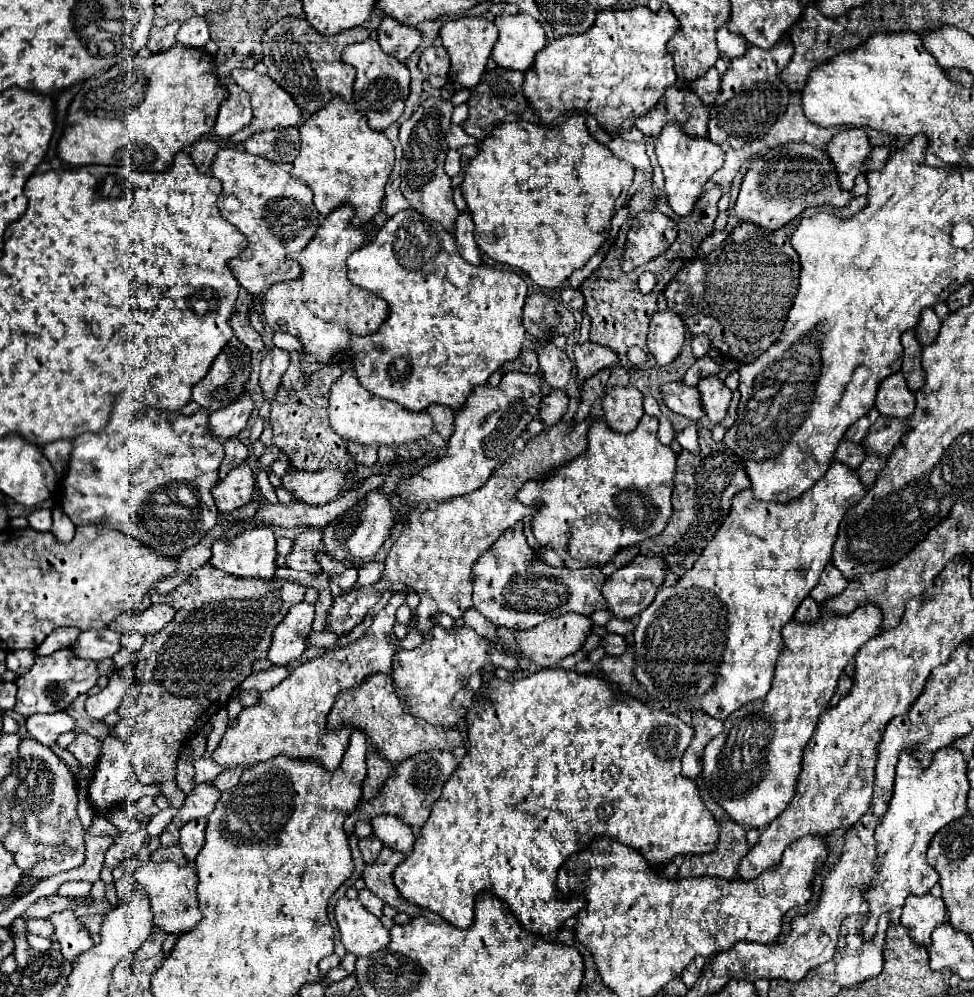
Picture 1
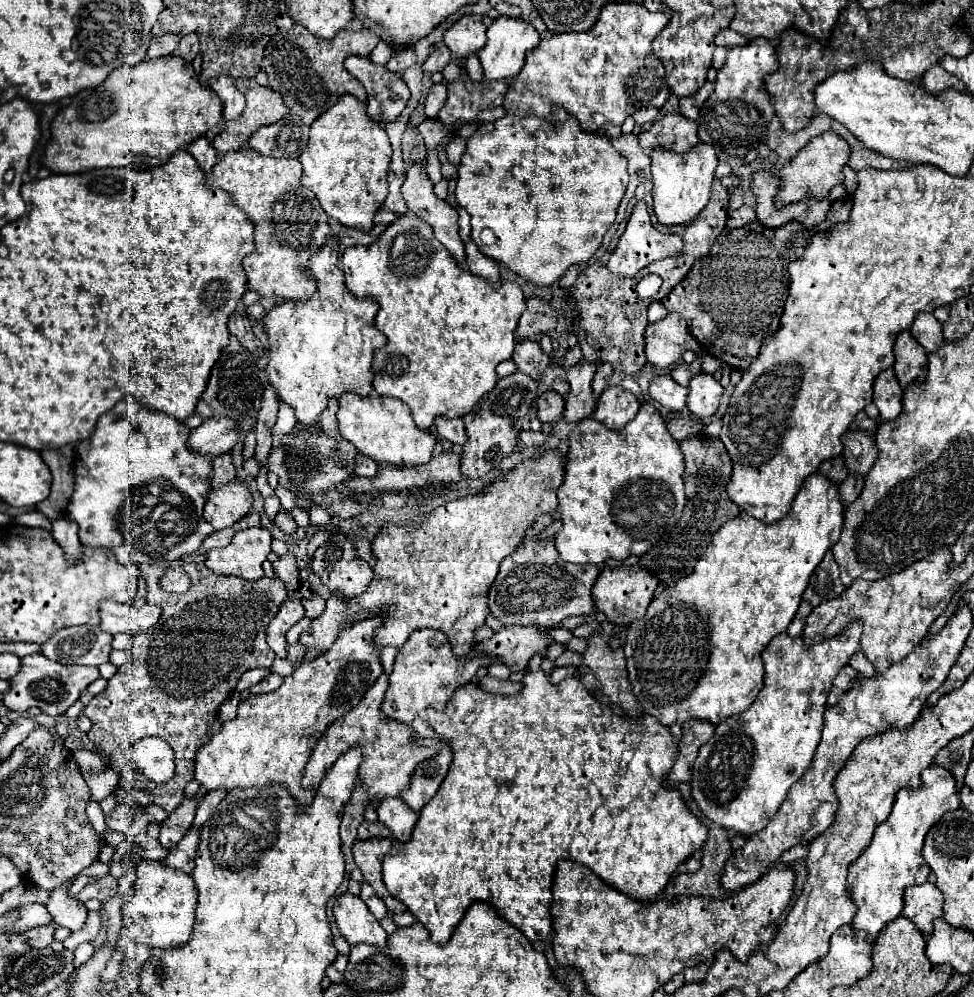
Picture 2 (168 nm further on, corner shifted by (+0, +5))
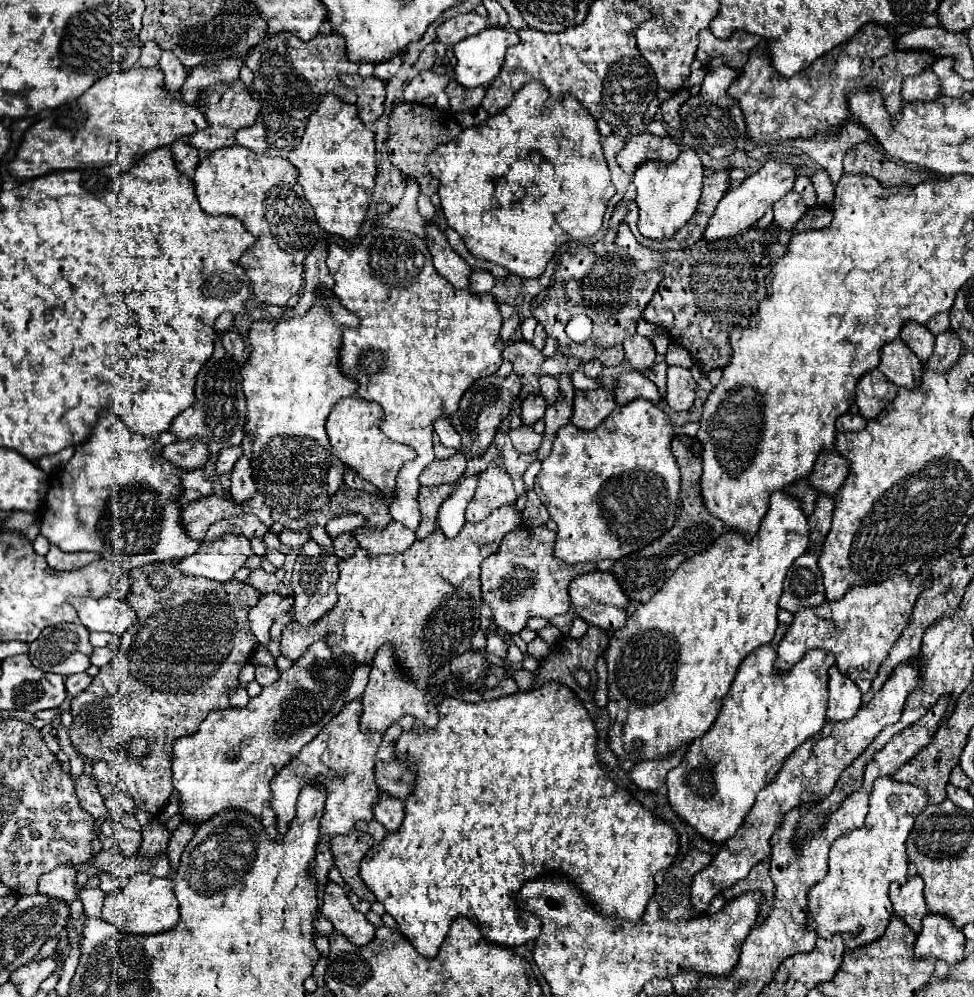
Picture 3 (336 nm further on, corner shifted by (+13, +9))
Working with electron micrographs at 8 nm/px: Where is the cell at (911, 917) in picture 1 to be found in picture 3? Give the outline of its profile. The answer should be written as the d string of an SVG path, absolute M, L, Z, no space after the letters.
M911 876L905 884L893 882L889 886L889 898L895 914L903 918L911 930L919 932L921 920L929 914L923 898L923 880L919 876Z

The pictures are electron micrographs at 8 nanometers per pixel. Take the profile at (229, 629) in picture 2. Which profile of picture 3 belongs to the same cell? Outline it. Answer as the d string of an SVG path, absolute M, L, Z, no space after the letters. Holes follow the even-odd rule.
M165 562L163 570L161 570L161 572L167 572L167 574L171 576L171 582L169 582L163 590L155 590L155 588L151 588L151 586L147 584L147 576L149 576L151 572L155 572L153 564L141 566L141 568L133 568L133 570L129 572L129 584L131 584L131 588L129 588L129 592L127 592L127 598L125 598L125 600L127 600L127 604L137 612L137 620L135 620L133 626L121 636L119 648L113 650L113 660L111 660L105 668L101 668L101 672L93 678L91 686L89 686L85 692L81 692L79 696L75 696L75 698L71 700L73 724L71 724L71 728L69 728L69 738L71 738L71 744L73 744L83 756L87 756L89 760L103 760L103 762L109 766L111 774L121 780L121 792L125 792L125 794L135 802L135 806L137 806L139 810L151 812L151 816L159 816L159 812L167 806L169 796L171 796L171 792L173 792L173 784L171 784L171 778L169 778L169 762L171 762L171 758L173 758L173 748L171 748L173 742L179 740L179 738L183 738L183 736L191 736L211 710L221 710L221 708L229 708L229 706L231 706L227 694L229 694L231 688L235 688L235 686L239 684L239 678L237 678L237 676L239 676L241 668L251 660L251 656L253 656L253 652L255 652L255 648L257 648L257 638L255 638L255 636L251 634L251 630L249 630L249 618L247 618L247 616L249 616L249 610L251 610L251 608L257 604L257 600L261 598L261 594L257 594L257 590L253 590L253 586L249 588L247 582L239 582L239 580L209 582L209 578L183 576L183 574L179 574L179 570L175 568L173 562ZM133 736L147 738L147 740L149 740L149 746L151 746L151 748L149 748L149 750L151 750L149 756L147 756L143 762L139 762L139 764L127 760L127 740L133 738Z

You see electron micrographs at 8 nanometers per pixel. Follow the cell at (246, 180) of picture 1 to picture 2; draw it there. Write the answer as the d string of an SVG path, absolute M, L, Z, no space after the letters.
M252 148L224 154L208 176L208 186L226 190L254 224L256 250L244 258L242 266L248 274L248 288L260 296L296 302L308 300L316 292L316 280L308 274L308 260L326 244L330 224L314 194L300 184L300 176L302 164L298 160L270 158Z

